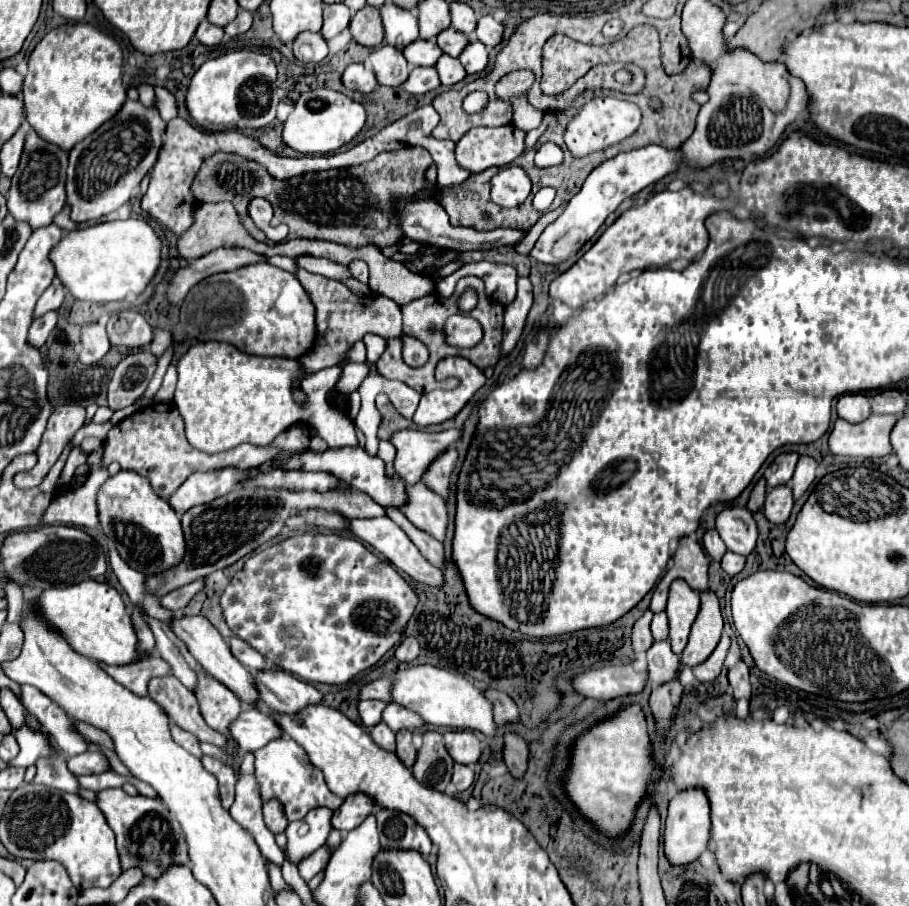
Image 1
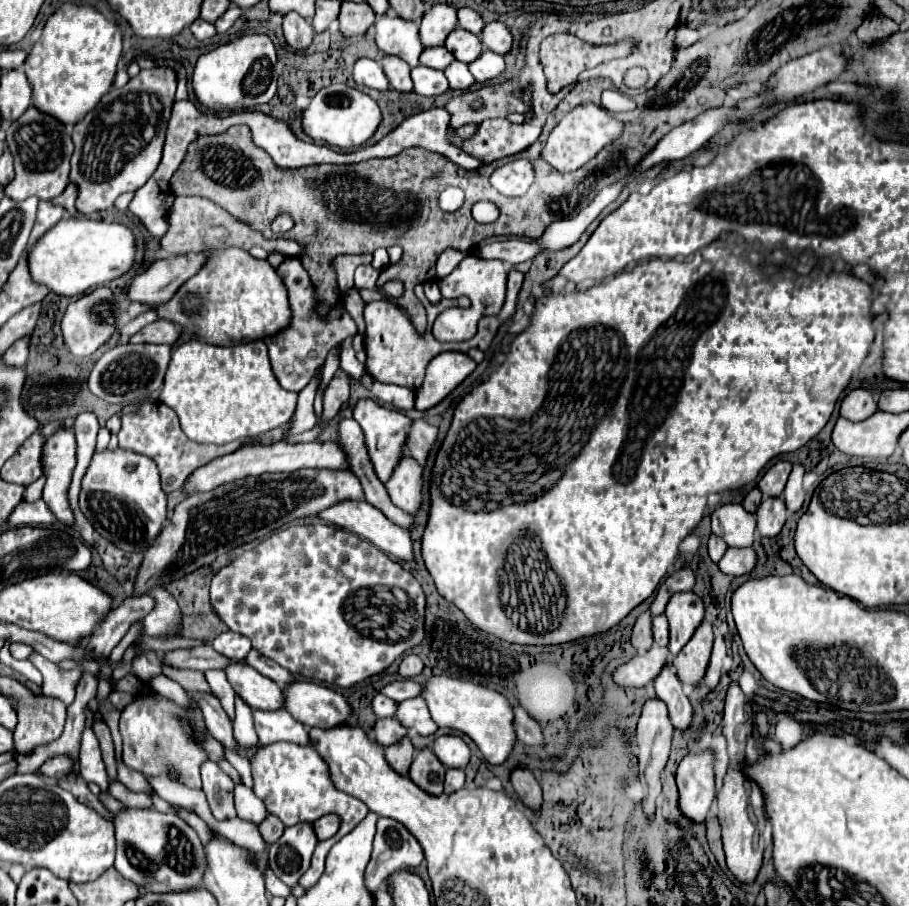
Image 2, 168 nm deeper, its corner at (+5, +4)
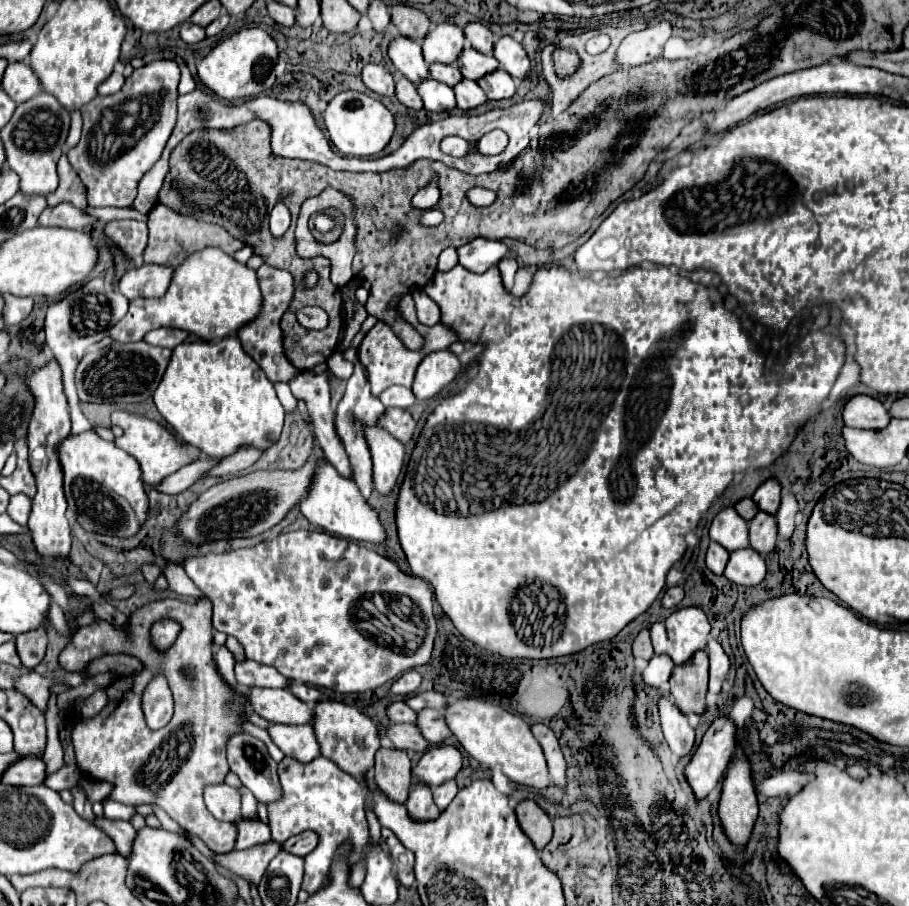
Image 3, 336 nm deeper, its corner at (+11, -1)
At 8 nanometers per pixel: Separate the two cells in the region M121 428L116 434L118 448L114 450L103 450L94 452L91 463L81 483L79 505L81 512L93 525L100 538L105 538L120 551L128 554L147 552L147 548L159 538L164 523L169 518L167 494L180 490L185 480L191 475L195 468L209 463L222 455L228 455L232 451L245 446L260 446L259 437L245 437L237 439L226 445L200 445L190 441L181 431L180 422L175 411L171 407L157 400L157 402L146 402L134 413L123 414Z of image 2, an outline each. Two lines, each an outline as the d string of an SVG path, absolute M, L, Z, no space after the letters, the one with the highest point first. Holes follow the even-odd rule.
M159 400L157 402L144 401L144 405L140 405L136 412L123 414L120 418L121 428L116 434L118 448L151 458L159 471L161 487L165 494L180 490L188 476L191 475L192 471L195 471L195 468L202 467L212 459L228 455L232 451L237 451L237 449L245 446L260 446L262 444L259 437L245 437L226 445L200 445L200 443L194 443L181 431L180 422L175 411Z
M120 448L94 452L82 479L79 505L81 512L85 514L100 538L107 539L120 551L128 554L147 552L147 548L159 538L164 523L169 518L168 498L161 487L156 464L146 455Z

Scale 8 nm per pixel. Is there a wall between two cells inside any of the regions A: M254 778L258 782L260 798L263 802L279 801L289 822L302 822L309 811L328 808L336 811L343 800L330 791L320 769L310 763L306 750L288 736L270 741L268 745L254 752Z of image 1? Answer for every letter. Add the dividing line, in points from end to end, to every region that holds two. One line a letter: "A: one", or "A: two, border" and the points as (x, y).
A: one

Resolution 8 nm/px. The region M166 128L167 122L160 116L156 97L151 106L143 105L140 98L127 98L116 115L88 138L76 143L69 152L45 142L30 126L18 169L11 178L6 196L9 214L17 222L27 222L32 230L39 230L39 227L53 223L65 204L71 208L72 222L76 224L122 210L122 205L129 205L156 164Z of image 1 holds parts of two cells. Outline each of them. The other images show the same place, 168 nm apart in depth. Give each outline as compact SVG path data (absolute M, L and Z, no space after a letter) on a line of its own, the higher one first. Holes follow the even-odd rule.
M127 98L116 115L88 138L76 143L69 151L65 186L72 222L77 224L100 219L122 210L124 203L128 206L158 160L166 128L167 122L160 116L158 98L154 98L151 106L143 105L140 98Z
M30 126L26 131L24 150L21 155L18 169L11 178L10 190L7 193L7 209L17 222L27 222L32 230L39 230L53 223L56 214L65 207L67 196L65 186L67 183L67 170L69 165L69 152L61 147L40 138Z

